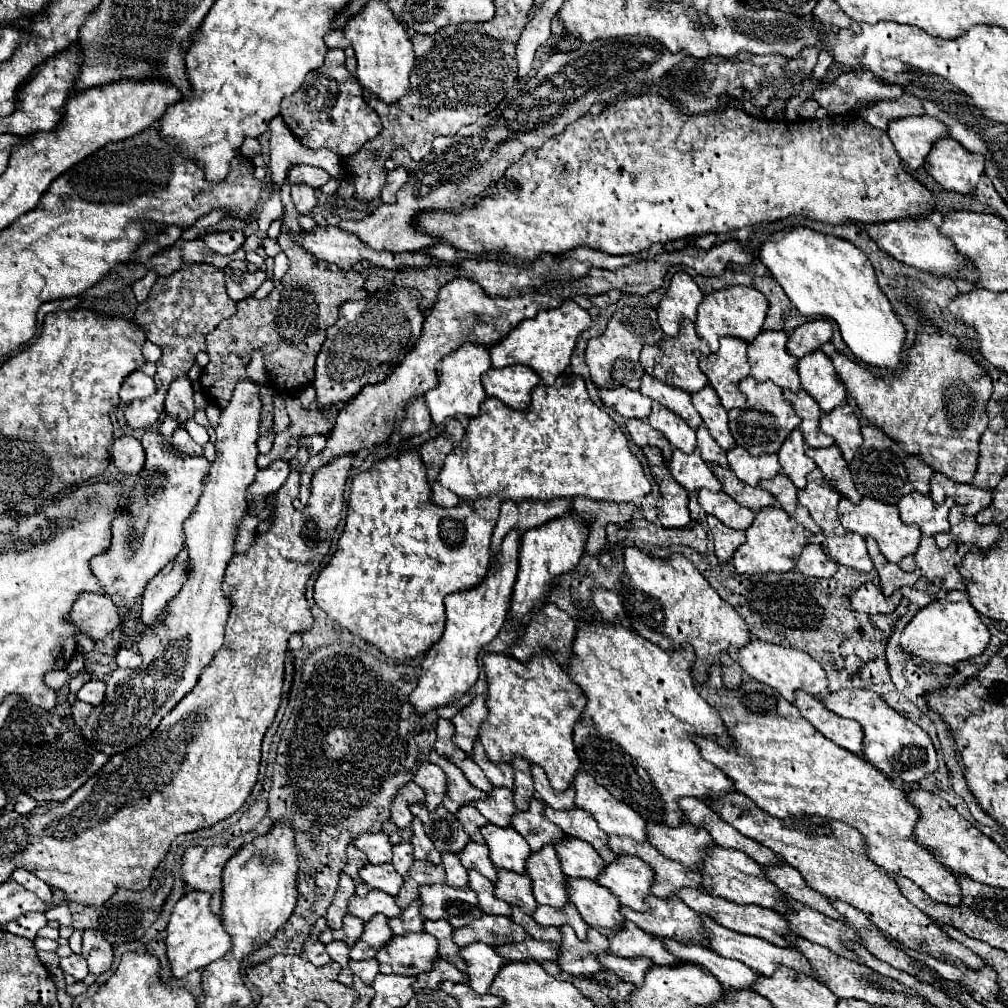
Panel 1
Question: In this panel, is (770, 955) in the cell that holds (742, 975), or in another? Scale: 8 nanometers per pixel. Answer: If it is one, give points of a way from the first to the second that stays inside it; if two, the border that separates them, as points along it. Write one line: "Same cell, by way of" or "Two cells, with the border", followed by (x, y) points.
Two cells, with the border (711, 947), (717, 955), (740, 961), (760, 976)

